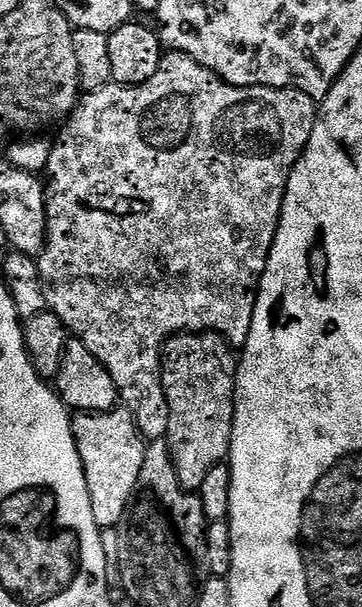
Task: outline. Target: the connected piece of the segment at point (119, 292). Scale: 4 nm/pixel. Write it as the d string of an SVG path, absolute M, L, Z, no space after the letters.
M166 51L159 62L159 70L155 70L155 74L151 74L151 78L147 78L147 82L142 84L114 84L110 83L94 92L84 93L77 101L77 107L69 113L64 121L63 127L60 129L61 141L54 143L49 149L49 166L47 169L47 187L45 189L45 217L47 218L47 230L45 231L45 248L40 256L36 257L39 278L42 282L43 294L46 295L46 306L48 311L56 314L63 322L63 326L69 329L70 333L76 339L83 342L83 346L87 346L87 350L91 350L91 354L95 354L95 358L99 358L99 362L103 362L103 366L107 370L107 374L111 374L112 380L117 387L117 394L120 403L123 405L124 411L130 412L133 421L137 424L137 429L141 431L142 437L146 441L165 440L167 434L167 426L169 425L169 407L167 406L167 398L163 390L163 382L161 381L161 354L165 350L165 344L173 336L179 335L181 332L218 332L220 336L224 336L234 349L240 350L244 348L247 338L251 334L251 318L255 314L255 302L257 301L257 287L261 285L261 275L265 272L267 266L267 258L271 254L271 246L275 242L275 234L277 227L281 221L281 211L283 210L283 202L285 201L285 191L287 190L287 182L293 173L293 167L299 162L299 158L304 154L305 147L309 144L309 139L313 133L313 127L317 124L319 115L318 101L312 100L307 94L303 94L298 88L236 88L234 84L228 84L226 80L220 80L214 72L207 70L199 62L195 62L187 54L182 52Z

